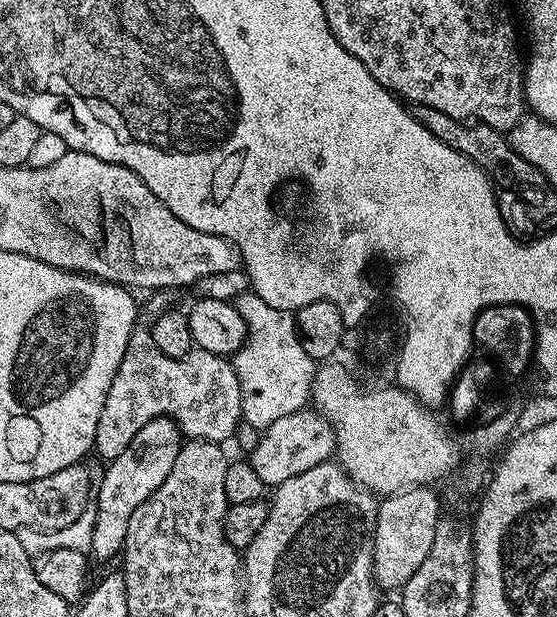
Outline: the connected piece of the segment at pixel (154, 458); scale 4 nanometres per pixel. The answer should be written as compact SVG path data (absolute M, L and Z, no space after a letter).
M168 417L152 419L131 437L131 445L119 453L119 457L108 460L105 476L95 487L95 510L93 511L93 529L89 551L92 558L113 559L122 554L127 541L127 525L131 517L135 517L135 509L167 481L167 473L175 465L175 457L179 457L179 449L183 442L180 427L175 420Z

